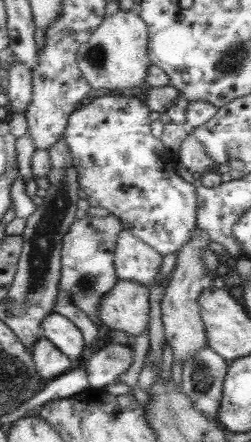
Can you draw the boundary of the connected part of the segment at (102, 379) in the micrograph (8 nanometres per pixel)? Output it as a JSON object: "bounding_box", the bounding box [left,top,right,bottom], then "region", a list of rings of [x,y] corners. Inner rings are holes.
{"bounding_box":[83,343,136,388],"region":[[[111,343],[94,355],[87,355],[83,364],[89,371],[92,388],[106,388],[110,384],[120,383],[120,379],[134,365],[136,353],[132,345]]]}

